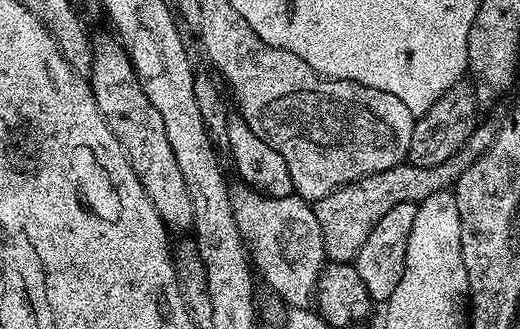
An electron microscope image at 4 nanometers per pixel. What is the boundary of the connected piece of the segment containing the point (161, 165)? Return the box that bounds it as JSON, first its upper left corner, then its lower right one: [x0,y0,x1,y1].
[89,37,193,231]

